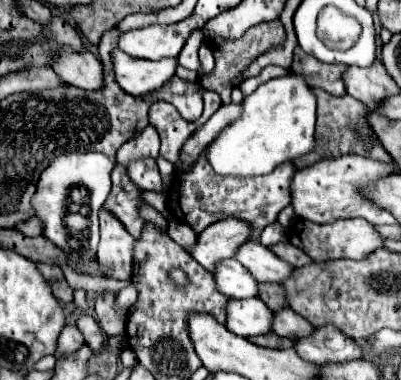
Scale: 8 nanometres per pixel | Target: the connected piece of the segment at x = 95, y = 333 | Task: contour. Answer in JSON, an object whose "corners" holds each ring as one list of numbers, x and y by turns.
{"corners":[[82,315,77,321,77,326,82,332,85,343,88,344,92,350,101,349,104,345,103,342,106,340,106,336,102,335,100,327,97,322,92,319,89,319,90,316]]}

